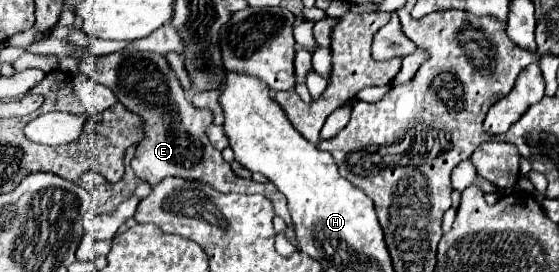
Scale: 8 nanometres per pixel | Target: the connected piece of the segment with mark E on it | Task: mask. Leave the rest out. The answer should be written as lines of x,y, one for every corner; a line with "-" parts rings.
123,50
105,56
87,56
79,60
79,72
91,78
93,82
107,86
129,112
141,118
145,136
137,144
135,156
131,160
131,168
141,180
155,186
167,176
177,176
207,182
219,192
263,194
273,202
275,214
279,214
285,220
287,240
295,242
295,232
287,210
287,198
271,182
259,184
249,178
239,178
233,174
231,166
223,160
221,152
215,150
205,136
205,128
213,122
213,112
205,108
195,108
189,102
179,80
171,74
169,62
161,54

